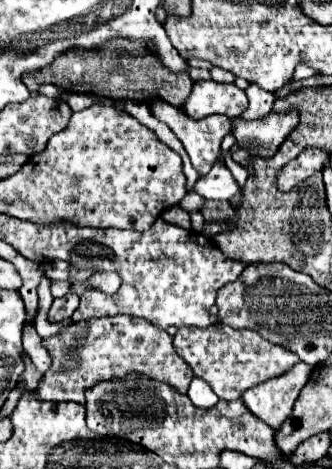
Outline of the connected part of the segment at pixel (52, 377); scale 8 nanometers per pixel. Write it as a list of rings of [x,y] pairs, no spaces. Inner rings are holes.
[[[107,316],[91,318],[87,322],[73,322],[57,336],[43,340],[43,344],[47,346],[53,358],[53,366],[37,386],[37,394],[41,400],[73,400],[83,404],[83,390],[91,388],[95,382],[125,378],[133,372],[141,372],[143,376],[153,380],[169,382],[173,388],[185,394],[193,378],[193,372],[189,370],[187,362],[179,358],[173,350],[173,338],[165,330],[155,328],[151,322],[133,316]],[[117,362],[121,362],[123,368],[117,368]]]

